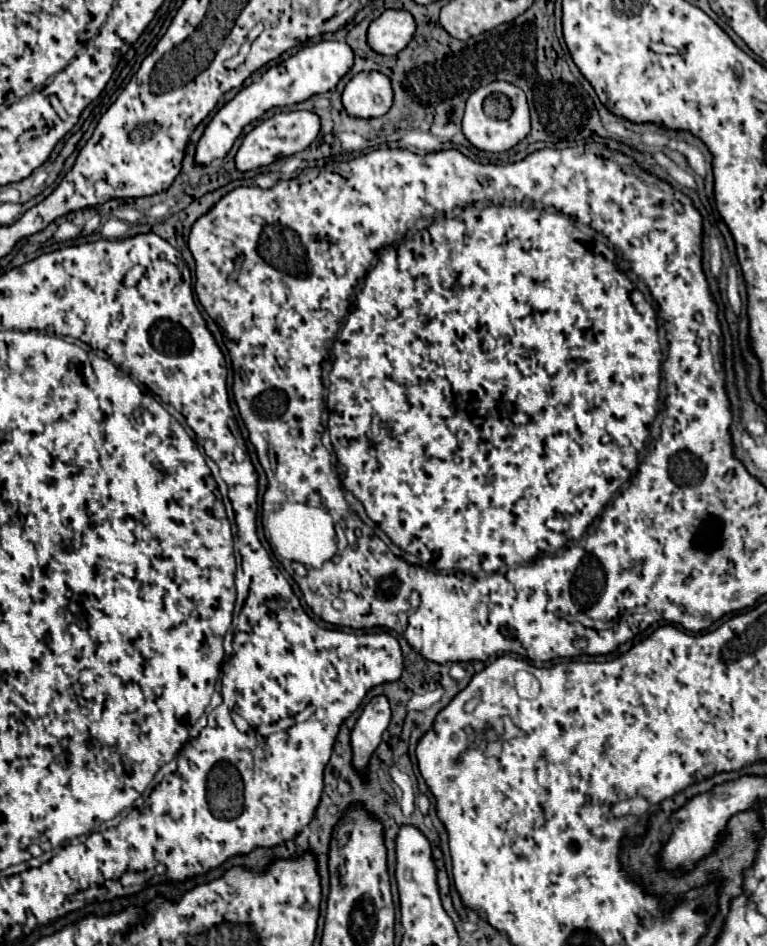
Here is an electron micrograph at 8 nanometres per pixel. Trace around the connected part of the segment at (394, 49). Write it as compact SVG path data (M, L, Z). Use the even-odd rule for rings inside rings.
M388 9L368 27L368 45L382 55L396 55L414 37L416 23L408 11Z

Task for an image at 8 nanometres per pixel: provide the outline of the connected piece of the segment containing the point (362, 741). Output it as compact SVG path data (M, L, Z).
M384 695L374 697L362 711L356 727L352 729L352 751L354 759L352 765L360 773L368 767L368 759L378 747L382 733L390 723L390 705Z

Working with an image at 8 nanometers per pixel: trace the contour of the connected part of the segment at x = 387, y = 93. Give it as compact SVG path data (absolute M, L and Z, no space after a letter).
M364 71L348 81L342 93L342 105L350 117L374 119L388 113L392 97L390 79L386 75L378 71Z

